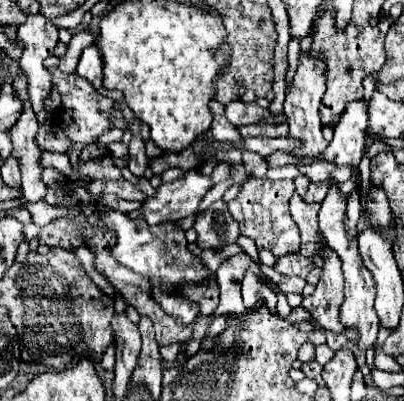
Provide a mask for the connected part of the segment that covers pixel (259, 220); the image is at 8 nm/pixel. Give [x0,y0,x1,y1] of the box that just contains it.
[229,178,299,258]

